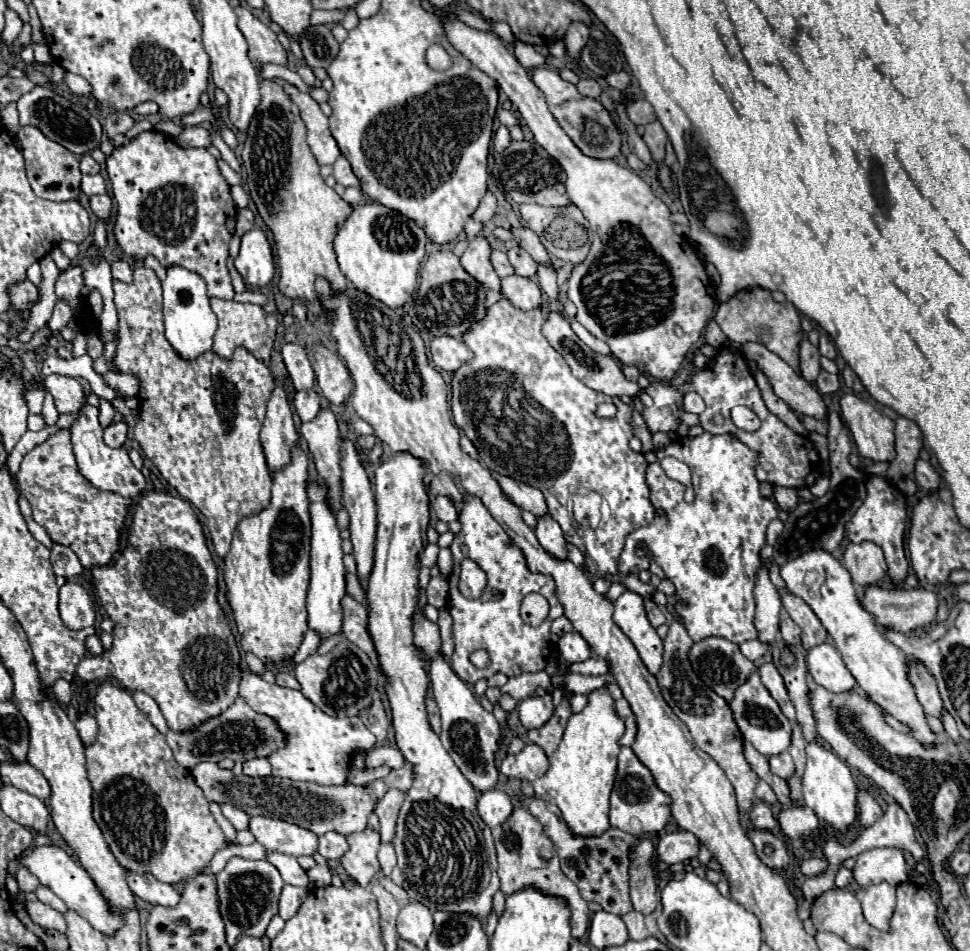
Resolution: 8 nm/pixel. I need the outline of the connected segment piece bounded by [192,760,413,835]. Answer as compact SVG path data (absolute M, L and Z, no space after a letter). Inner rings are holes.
M405 760L404 765L391 772L380 781L374 781L366 787L356 787L352 783L340 785L340 787L324 787L324 785L312 785L312 783L298 783L292 779L282 777L266 777L266 779L252 779L246 775L240 775L240 779L228 771L218 767L216 763L198 763L192 769L192 777L196 785L204 791L204 797L214 803L230 803L250 817L264 815L264 817L276 817L294 825L300 825L304 829L314 831L316 835L324 835L328 831L336 831L342 835L356 833L366 827L368 815L374 809L374 801L378 801L388 789L392 787L408 791L413 783L412 765ZM391 776L398 776L392 782Z

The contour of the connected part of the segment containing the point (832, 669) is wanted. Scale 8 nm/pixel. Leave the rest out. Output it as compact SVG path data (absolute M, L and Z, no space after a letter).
M822 643L822 645L812 647L808 651L806 661L808 661L812 681L826 687L832 693L844 693L856 685L856 679L852 677L852 673L844 665L842 655L830 643Z

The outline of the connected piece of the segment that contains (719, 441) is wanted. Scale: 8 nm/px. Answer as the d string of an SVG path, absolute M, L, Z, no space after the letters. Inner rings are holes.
M702 433L700 437L680 437L680 439L672 441L668 447L658 449L658 451L656 451L656 461L650 463L648 469L646 469L646 483L648 483L648 487L650 487L650 501L652 501L652 507L654 507L654 511L656 511L656 517L654 517L654 521L652 521L648 527L636 529L636 531L632 531L632 533L626 537L626 545L624 545L622 553L620 553L618 569L620 569L620 573L628 575L628 573L638 573L642 570L647 570L651 560L658 563L660 569L664 571L664 575L674 583L678 601L686 601L686 605L684 605L684 603L676 603L676 611L678 611L678 615L684 619L684 627L686 627L686 631L690 633L690 637L692 637L694 641L702 641L702 639L714 635L714 637L724 637L724 639L728 639L728 641L740 645L740 627L752 627L752 605L756 605L756 601L754 601L754 577L756 577L756 571L758 571L758 567L760 567L760 549L762 549L764 543L766 543L766 529L768 529L770 521L778 517L776 505L774 505L770 499L764 499L764 497L760 495L760 491L758 491L758 481L756 481L756 475L754 475L756 463L758 463L758 453L752 451L752 449L750 449L748 445L744 445L742 441L738 441L736 437L732 437L732 435ZM668 455L672 455L672 457L684 461L684 463L690 467L690 471L692 471L692 489L694 489L694 493L696 493L696 501L694 501L694 503L686 503L686 501L682 499L682 495L684 495L684 485L678 483L678 481L674 481L674 479L670 479L670 477L664 473L664 469L660 467L660 459L664 459L664 457L668 457ZM640 542L644 542L650 547L650 551L652 551L651 557L641 558L636 554L636 547Z

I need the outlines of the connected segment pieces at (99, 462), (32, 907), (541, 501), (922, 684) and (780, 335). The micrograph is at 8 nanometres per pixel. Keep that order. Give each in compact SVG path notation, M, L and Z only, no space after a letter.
M87 404L86 407L81 410L76 423L70 427L72 445L74 445L74 455L76 455L80 473L82 473L92 485L96 485L98 489L114 491L114 493L120 493L122 497L134 499L134 497L138 497L138 495L144 491L146 479L144 479L144 475L132 465L130 457L128 457L128 451L126 451L124 447L112 449L112 447L108 447L108 445L104 443L103 429L99 423L98 415L98 409Z
M40 901L28 903L26 909L28 909L30 919L32 919L36 925L40 925L40 927L44 927L44 929L56 929L56 931L60 931L60 933L66 933L66 919L64 919L62 913L54 911L52 907L48 907L48 905L40 903Z
M494 473L492 477L500 483L502 491L504 491L506 495L510 495L512 501L514 501L518 507L530 511L530 513L532 513L534 517L538 517L538 519L548 513L546 499L544 499L544 495L540 493L540 489L534 489L534 487L524 485L524 483L518 483L518 481L512 481L510 477L496 477L496 473Z
M910 663L908 679L912 681L912 685L916 689L916 697L918 697L920 705L924 707L926 715L940 717L944 707L942 707L942 697L936 689L936 681L934 681L932 673L928 673L928 669L924 669L924 665L920 665L920 663Z
M752 287L736 293L728 303L720 303L714 319L730 341L762 343L770 351L774 351L780 359L784 359L794 371L798 371L798 345L804 337L804 331L800 327L800 315L792 303L788 301L776 303L768 289Z

